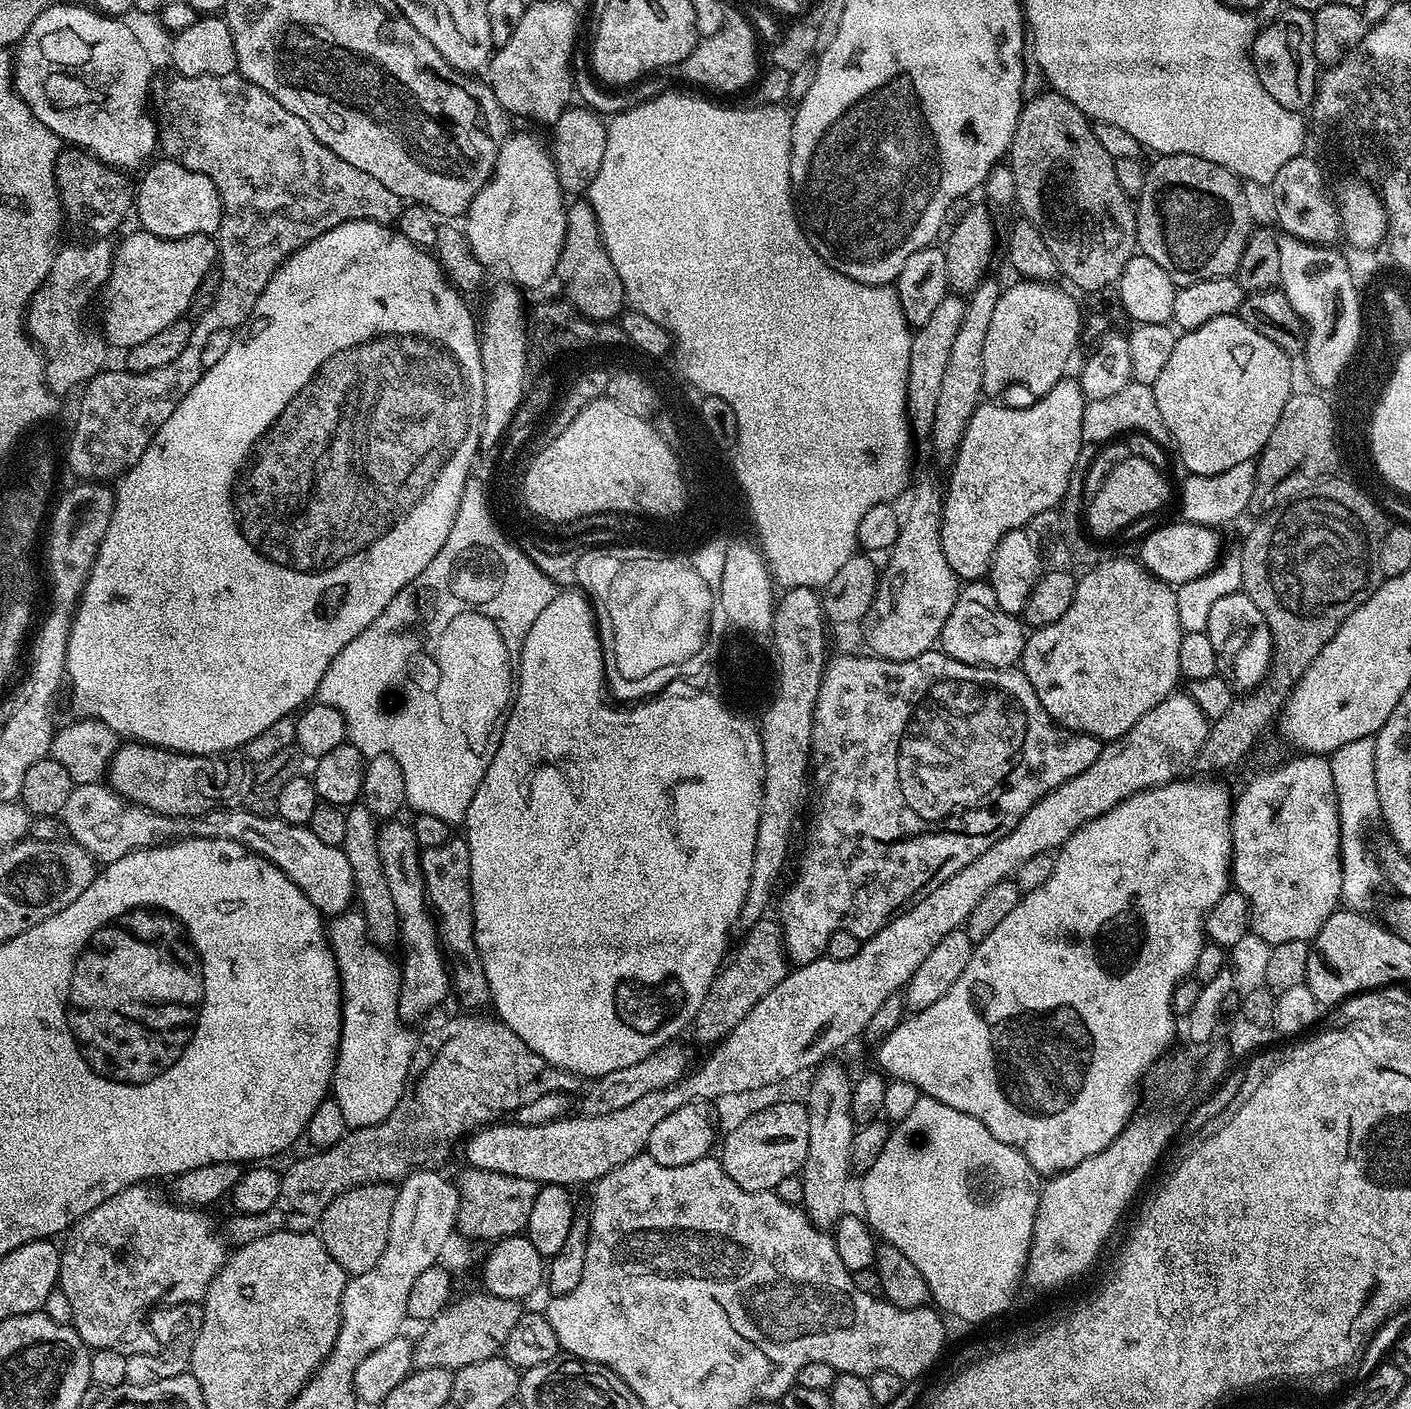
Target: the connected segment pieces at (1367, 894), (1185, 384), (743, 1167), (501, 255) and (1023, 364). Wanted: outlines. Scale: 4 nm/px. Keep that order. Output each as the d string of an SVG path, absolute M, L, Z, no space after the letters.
M1371 736L1358 738L1354 742L1346 742L1338 751L1331 753L1332 773L1334 774L1334 790L1336 801L1340 811L1340 865L1342 866L1342 900L1349 909L1364 910L1371 902L1372 895L1376 892L1380 880L1382 884L1382 869L1377 857L1368 853L1368 823L1380 816L1380 799L1378 798L1378 786L1374 774L1374 754L1376 742Z
M1236 314L1219 316L1177 335L1174 350L1152 385L1152 393L1158 402L1158 414L1162 414L1162 422L1166 422L1166 430L1172 435L1175 451L1180 451L1180 460L1189 473L1218 475L1240 462L1259 457L1274 426L1278 426L1282 406L1294 394L1292 364L1290 357L1274 346L1270 338L1262 338L1258 330L1250 330Z
M784 1100L781 1104L772 1104L753 1116L748 1116L724 1140L724 1149L718 1153L720 1165L747 1192L771 1192L782 1182L782 1178L797 1175L804 1167L804 1159L810 1146L810 1118L807 1107L796 1100Z
M513 134L497 147L492 175L465 213L464 233L475 258L489 275L528 289L542 285L555 273L564 246L567 207L551 151L528 134Z
M1026 280L1015 281L1009 288L1005 287L1000 293L994 306L994 315L990 317L990 326L986 330L986 346L982 350L982 386L983 395L996 398L999 392L1007 390L1011 384L1021 384L1029 388L1033 397L1045 396L1059 380L1065 379L1068 359L1076 348L1076 343L1082 340L1082 308L1076 305L1071 291L1063 292L1052 282Z

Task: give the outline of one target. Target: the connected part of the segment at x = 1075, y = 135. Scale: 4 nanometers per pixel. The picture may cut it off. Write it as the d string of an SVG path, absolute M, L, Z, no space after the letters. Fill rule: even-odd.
M1045 90L1041 96L1025 103L1020 109L1018 126L1010 149L1010 167L1016 187L1015 203L1020 204L1023 219L1038 226L1038 234L1046 241L1061 277L1065 276L1073 289L1099 293L1107 284L1115 285L1126 262L1137 251L1136 210L1133 197L1127 196L1118 182L1116 162L1094 138L1088 117L1058 92Z

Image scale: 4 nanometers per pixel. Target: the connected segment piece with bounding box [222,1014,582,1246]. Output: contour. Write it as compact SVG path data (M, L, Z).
M464 1014L468 1016L456 1016L453 1020L448 1020L445 1024L440 1024L437 1028L432 1028L429 1032L420 1032L416 1041L416 1049L412 1055L410 1062L410 1070L408 1071L410 1080L410 1087L405 1091L403 1098L398 1102L398 1106L394 1106L394 1110L384 1119L381 1124L375 1124L369 1128L353 1128L345 1131L344 1139L332 1148L325 1148L323 1150L313 1151L313 1156L304 1156L301 1160L296 1160L288 1169L283 1169L280 1178L280 1193L278 1199L273 1202L267 1210L262 1210L262 1214L250 1214L245 1216L243 1214L232 1214L225 1224L222 1224L222 1236L229 1245L239 1246L241 1244L249 1244L250 1242L258 1242L258 1238L266 1238L270 1234L278 1234L279 1232L312 1232L317 1227L322 1218L322 1214L326 1210L326 1206L330 1206L330 1202L334 1202L334 1198L338 1198L344 1192L349 1192L351 1188L357 1188L363 1184L394 1184L399 1185L406 1177L411 1176L414 1170L423 1169L431 1160L436 1160L444 1152L444 1147L447 1146L451 1140L456 1140L467 1137L469 1134L485 1127L491 1126L497 1122L503 1121L509 1114L514 1113L519 1107L529 1106L530 1103L535 1102L538 1098L546 1094L554 1094L555 1092L575 1094L579 1093L582 1088L581 1077L577 1076L575 1072L565 1072L563 1068L556 1067L555 1064L550 1063L546 1058L542 1058L536 1051L534 1051L529 1044L522 1042L522 1038L518 1038L518 1034L514 1034L514 1030L510 1030L510 1026L506 1026L504 1021L499 1018L491 1018L487 1020L486 1017L480 1016L484 1014Z

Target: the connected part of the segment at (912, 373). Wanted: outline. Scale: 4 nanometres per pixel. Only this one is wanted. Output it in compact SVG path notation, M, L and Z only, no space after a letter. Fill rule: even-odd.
M949 294L942 302L938 302L934 314L923 326L915 329L908 355L908 422L911 431L917 437L931 437L934 426L934 410L938 406L938 394L942 390L942 373L946 371L946 361L950 359L950 346L954 346L954 337L958 334L958 326L962 326L962 314L964 313L965 301L959 295Z

